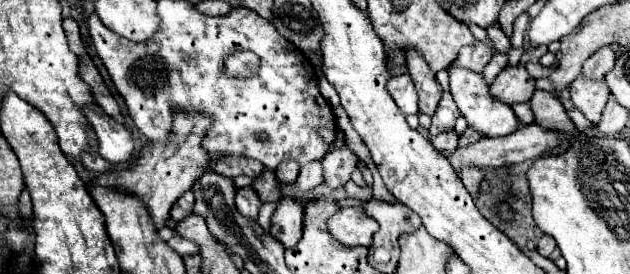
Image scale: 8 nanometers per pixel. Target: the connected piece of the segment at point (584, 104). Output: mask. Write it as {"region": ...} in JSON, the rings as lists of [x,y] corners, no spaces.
{"region":[[[579,76],[571,82],[571,100],[577,110],[581,110],[587,120],[597,124],[601,120],[601,112],[609,98],[609,88],[603,80],[587,80],[585,76]]]}

